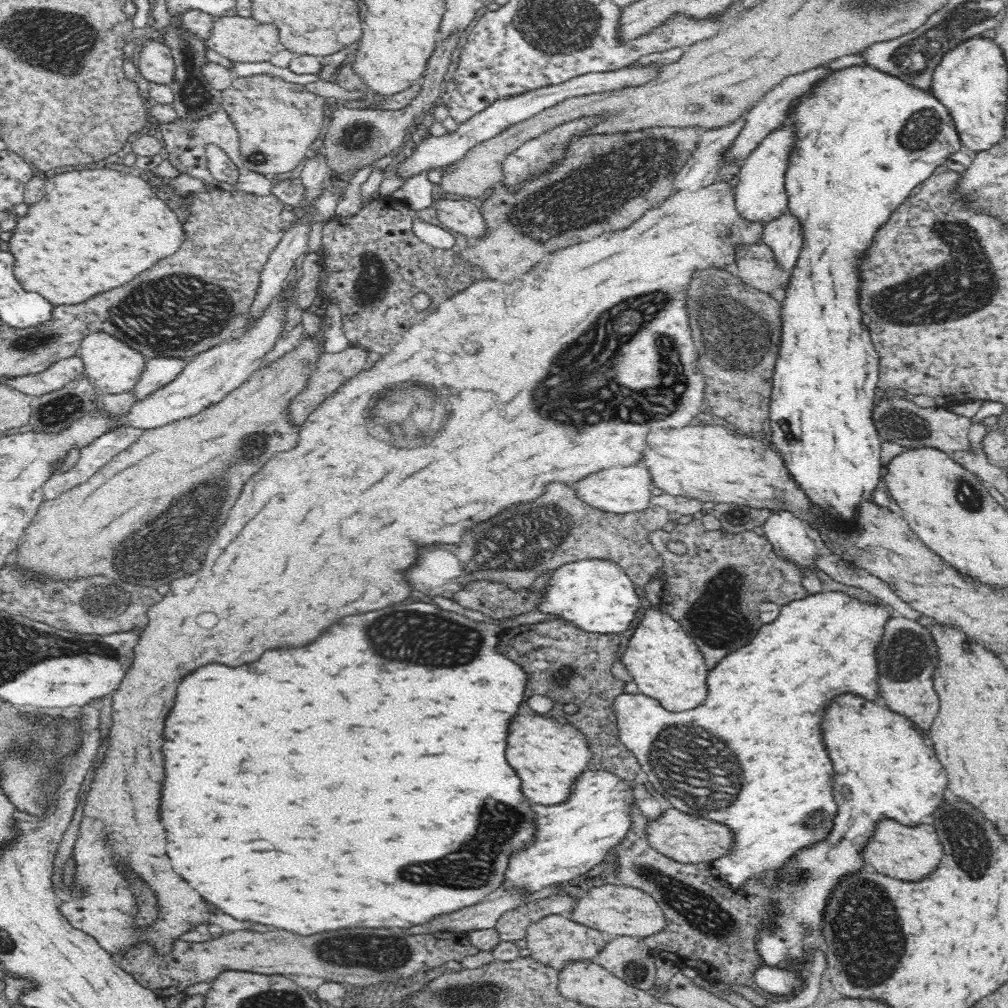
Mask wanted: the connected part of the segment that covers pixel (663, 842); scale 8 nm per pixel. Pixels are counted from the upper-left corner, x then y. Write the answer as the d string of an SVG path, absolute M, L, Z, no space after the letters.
M672 806L666 807L660 819L648 821L647 830L648 841L654 849L683 863L710 863L722 856L728 856L736 846L736 833L727 824L691 816Z

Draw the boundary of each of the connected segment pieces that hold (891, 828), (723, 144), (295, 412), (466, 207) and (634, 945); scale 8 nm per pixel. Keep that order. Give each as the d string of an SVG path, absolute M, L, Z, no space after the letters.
M884 821L879 823L874 838L868 842L863 854L864 861L872 864L880 874L886 874L904 882L920 882L940 866L940 860L944 858L944 848L934 826L908 829L896 821Z
M738 120L716 130L700 130L696 148L678 172L674 188L697 189L714 182L718 178L720 168L725 164L726 152L730 150L730 146L736 144L736 138L740 136L744 124L744 120Z
M349 346L336 354L322 354L308 388L288 406L292 410L292 418L296 418L296 422L304 422L306 416L313 413L343 382L370 365L370 352L366 346Z
M442 198L432 205L440 221L453 231L476 241L488 236L488 223L484 221L479 202L469 199Z
M620 936L611 938L606 944L606 948L598 954L595 962L614 976L623 980L626 984L639 988L643 991L650 991L655 983L655 974L657 968L655 961L657 956L652 954L650 950L642 948L641 939L632 936Z

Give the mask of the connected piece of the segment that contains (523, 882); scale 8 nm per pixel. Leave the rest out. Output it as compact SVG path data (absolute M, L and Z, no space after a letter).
M587 770L579 777L567 802L556 806L534 804L534 811L539 816L539 830L526 850L512 856L502 891L516 886L527 888L527 892L540 891L598 866L632 829L632 808L637 806L636 783L631 784L610 770Z

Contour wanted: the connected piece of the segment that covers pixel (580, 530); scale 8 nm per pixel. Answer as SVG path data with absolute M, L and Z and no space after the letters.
M556 484L552 486L552 490L548 490L548 494L544 494L542 500L516 506L516 510L508 510L508 514L500 514L500 518L494 518L490 526L480 526L480 530L472 534L472 538L476 538L476 546L480 546L478 552L474 550L474 556L472 556L472 542L468 542L468 546L460 546L460 550L454 552L454 554L460 554L460 558L456 558L454 554L440 554L440 562L444 562L444 566L440 566L440 582L448 582L452 574L460 574L460 566L463 564L463 574L468 578L496 580L508 583L512 589L521 589L536 583L538 576L549 570L554 571L568 562L608 558L608 560L620 563L628 573L628 578L644 588L653 577L660 576L660 571L664 566L660 550L656 550L656 545L652 543L652 534L656 530L664 531L664 526L668 522L670 522L670 512L664 507L654 505L644 513L606 512L580 500L580 496L576 494L572 486Z

